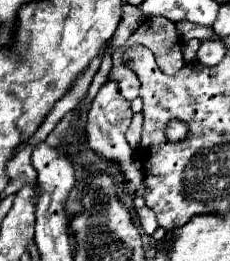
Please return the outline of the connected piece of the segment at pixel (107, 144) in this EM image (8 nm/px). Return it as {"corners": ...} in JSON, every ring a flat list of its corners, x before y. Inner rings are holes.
{"corners":[[106,81,100,87,96,99,90,105,88,119,86,119,86,135,88,135,88,143,90,143,90,147,94,151,98,151,104,159,116,161,120,165,120,169,124,173,124,179,128,181,128,187,134,193,138,189,138,185,142,183,142,179,144,179,144,171,142,171,142,167,138,167,138,165,132,163,132,147,128,145,128,141,124,137,124,131,128,129,130,119,132,119,130,103,124,97,120,97,118,85,114,81]]}

